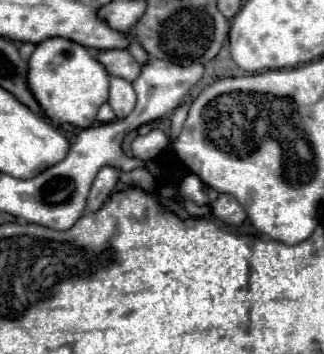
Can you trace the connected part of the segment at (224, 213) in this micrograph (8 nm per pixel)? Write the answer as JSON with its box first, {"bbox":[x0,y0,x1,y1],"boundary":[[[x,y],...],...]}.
{"bbox":[213,195,245,225],"boundary":[[[219,195],[219,199],[213,203],[213,215],[229,225],[241,225],[245,221],[243,207],[231,195]]]}

